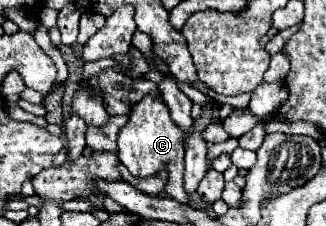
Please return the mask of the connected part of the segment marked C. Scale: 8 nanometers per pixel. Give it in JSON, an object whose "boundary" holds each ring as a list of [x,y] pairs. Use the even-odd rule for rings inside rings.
{"boundary":[[[145,96],[139,102],[131,106],[129,122],[119,130],[119,160],[127,166],[127,170],[137,178],[147,178],[157,174],[159,170],[169,170],[169,182],[167,182],[167,194],[175,198],[177,202],[187,204],[191,196],[183,190],[183,166],[181,158],[185,154],[183,148],[183,134],[177,130],[177,124],[169,118],[169,108],[165,102],[161,102],[159,96]]]}

